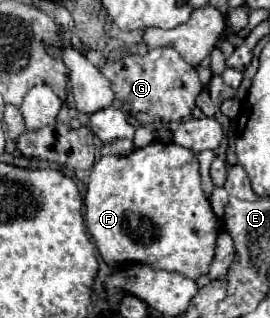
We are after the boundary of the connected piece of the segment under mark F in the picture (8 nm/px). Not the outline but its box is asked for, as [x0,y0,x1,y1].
[84,143,218,281]

